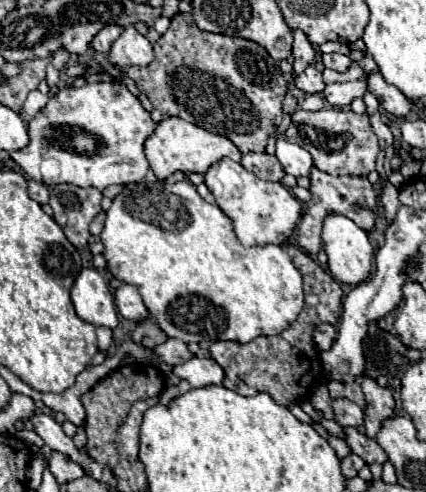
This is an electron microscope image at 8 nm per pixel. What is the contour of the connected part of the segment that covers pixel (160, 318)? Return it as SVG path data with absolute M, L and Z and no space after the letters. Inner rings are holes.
M188 180L176 182L176 184L166 184L166 182L142 182L142 184L134 184L134 186L126 186L114 200L112 206L106 210L106 220L104 220L104 230L100 232L100 242L104 244L104 252L102 256L106 258L108 270L112 272L114 278L132 284L138 288L146 308L150 310L150 318L166 332L166 336L172 338L182 338L186 344L190 342L214 342L214 340L234 340L234 342L250 342L256 336L272 336L272 334L280 334L282 330L286 330L296 316L300 314L302 306L304 306L304 294L302 294L302 274L294 268L290 256L276 244L264 244L264 246L242 246L232 230L232 220L216 206L216 204L208 204L200 198L200 194L196 192L194 184Z

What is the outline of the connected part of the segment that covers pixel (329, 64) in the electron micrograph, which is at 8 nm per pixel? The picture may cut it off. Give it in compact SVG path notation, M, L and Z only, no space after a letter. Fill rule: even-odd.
M322 54L322 62L326 68L332 68L332 70L338 70L338 72L344 72L350 68L352 60L344 54Z

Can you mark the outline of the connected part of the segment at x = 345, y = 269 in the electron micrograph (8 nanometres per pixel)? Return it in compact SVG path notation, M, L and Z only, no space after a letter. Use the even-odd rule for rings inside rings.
M342 214L326 216L324 228L322 228L322 248L328 254L328 270L338 282L356 286L358 282L364 282L368 278L372 260L374 260L374 248L370 246L366 232L360 226L356 226L350 218Z

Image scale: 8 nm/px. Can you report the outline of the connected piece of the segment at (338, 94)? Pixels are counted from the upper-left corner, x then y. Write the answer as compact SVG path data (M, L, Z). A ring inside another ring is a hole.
M354 80L354 82L344 82L344 84L326 84L322 94L334 108L344 108L354 98L362 98L364 92L366 92L366 84L362 80Z

